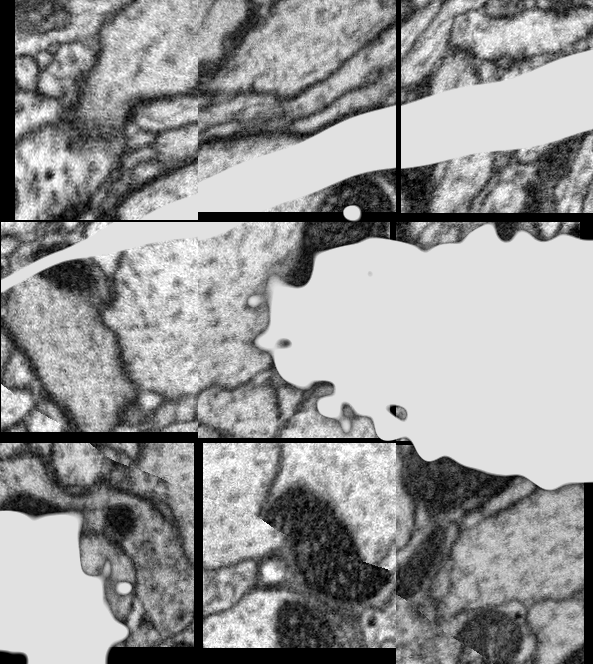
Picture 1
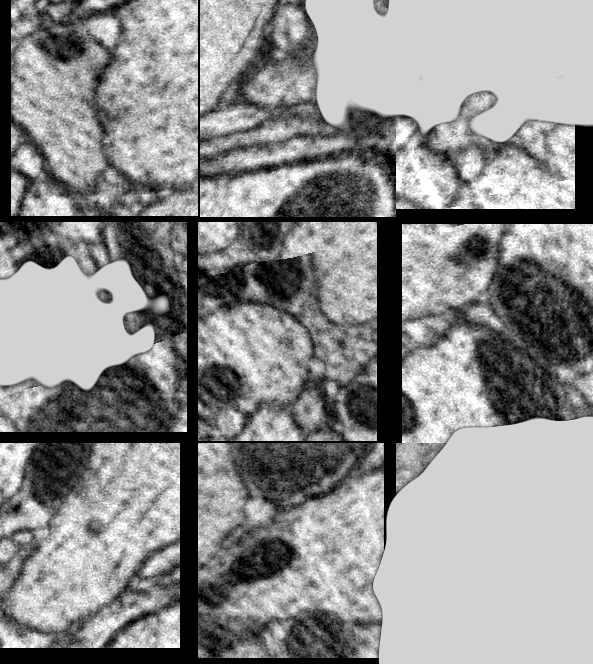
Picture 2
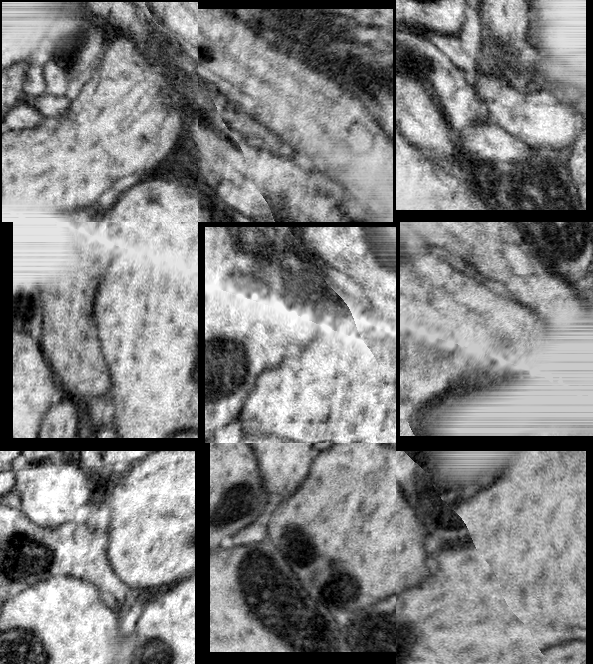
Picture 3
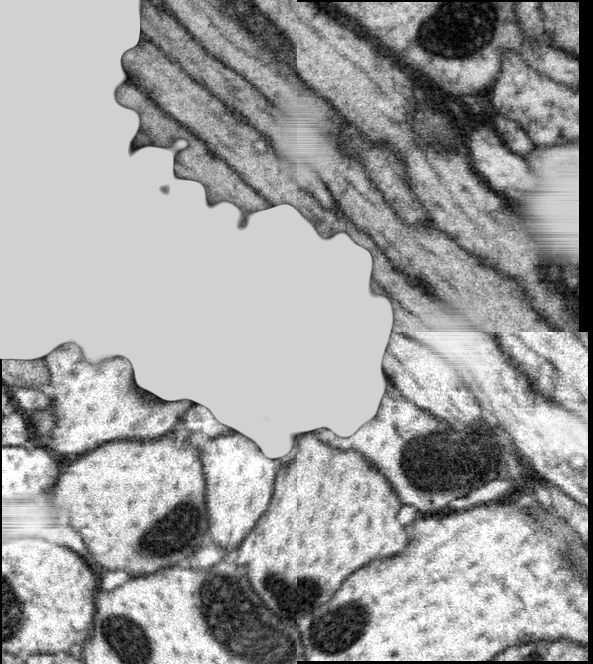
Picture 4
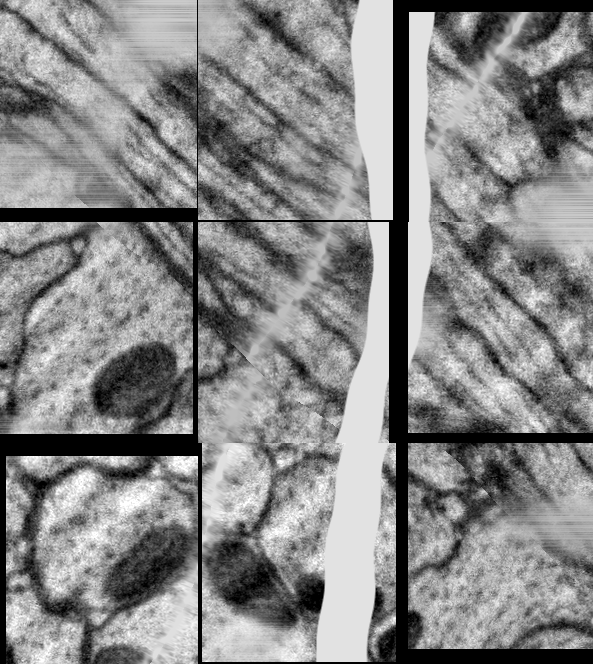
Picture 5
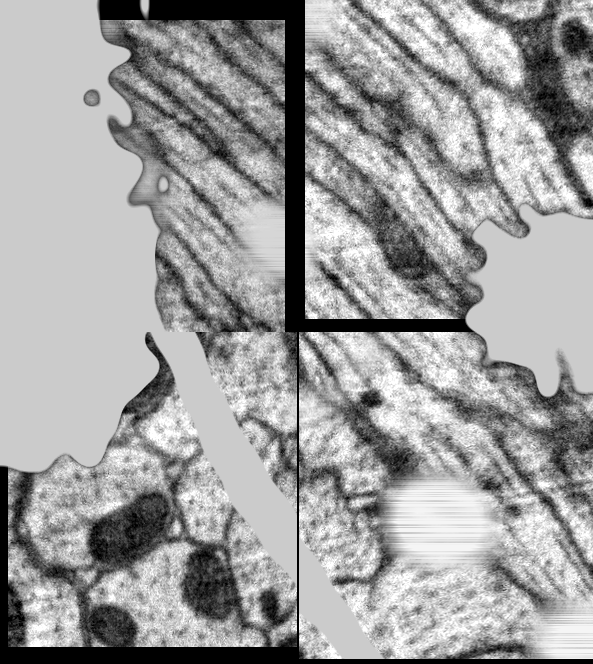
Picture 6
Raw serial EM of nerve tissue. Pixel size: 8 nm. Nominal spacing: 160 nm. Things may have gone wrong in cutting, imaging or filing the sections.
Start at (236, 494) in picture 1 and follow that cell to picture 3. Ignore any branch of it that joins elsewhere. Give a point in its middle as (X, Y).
(174, 513)

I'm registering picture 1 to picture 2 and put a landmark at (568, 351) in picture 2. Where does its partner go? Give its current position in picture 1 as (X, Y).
(345, 602)

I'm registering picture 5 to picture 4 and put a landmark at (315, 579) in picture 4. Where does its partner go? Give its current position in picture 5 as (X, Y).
(386, 582)

